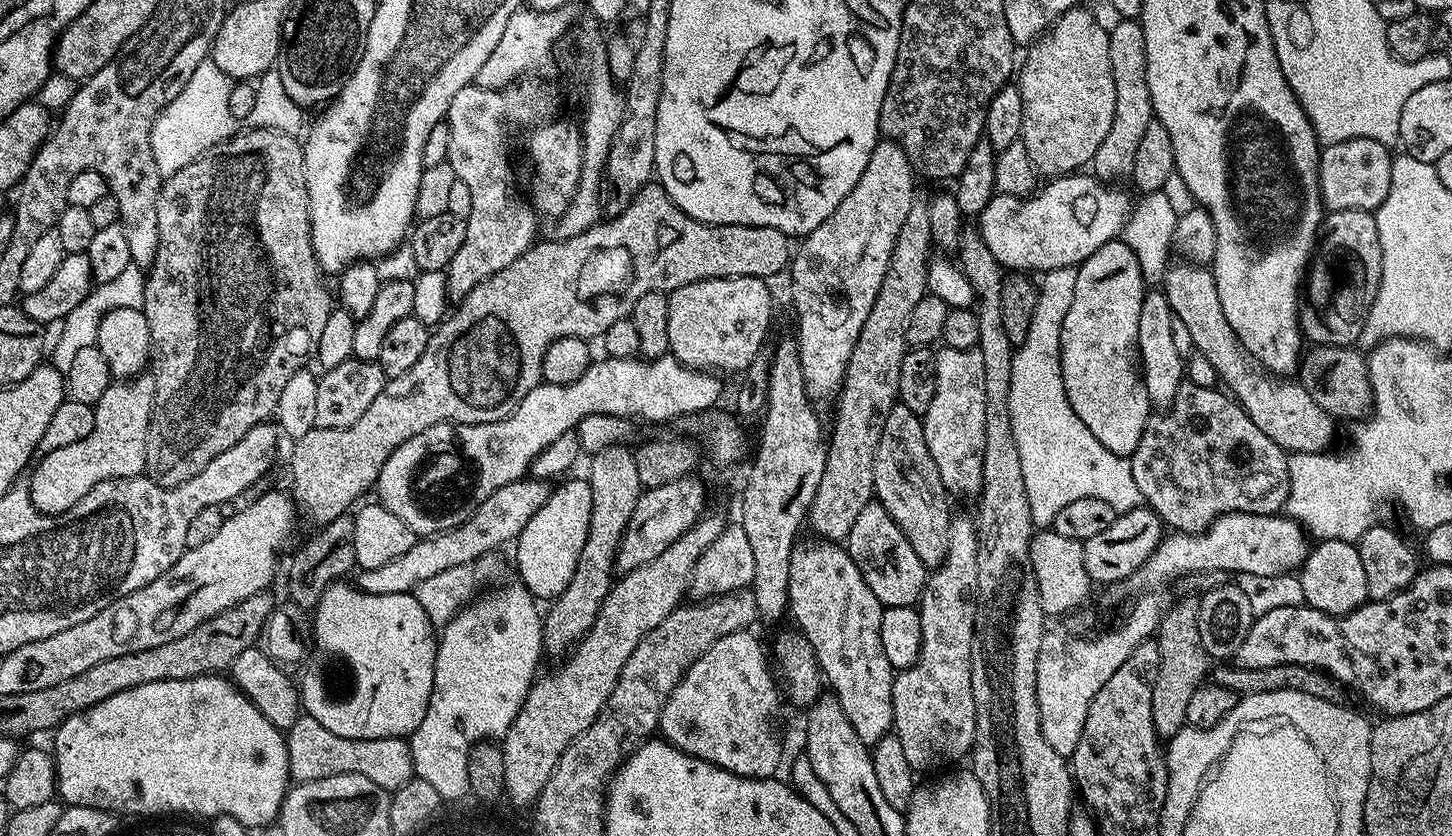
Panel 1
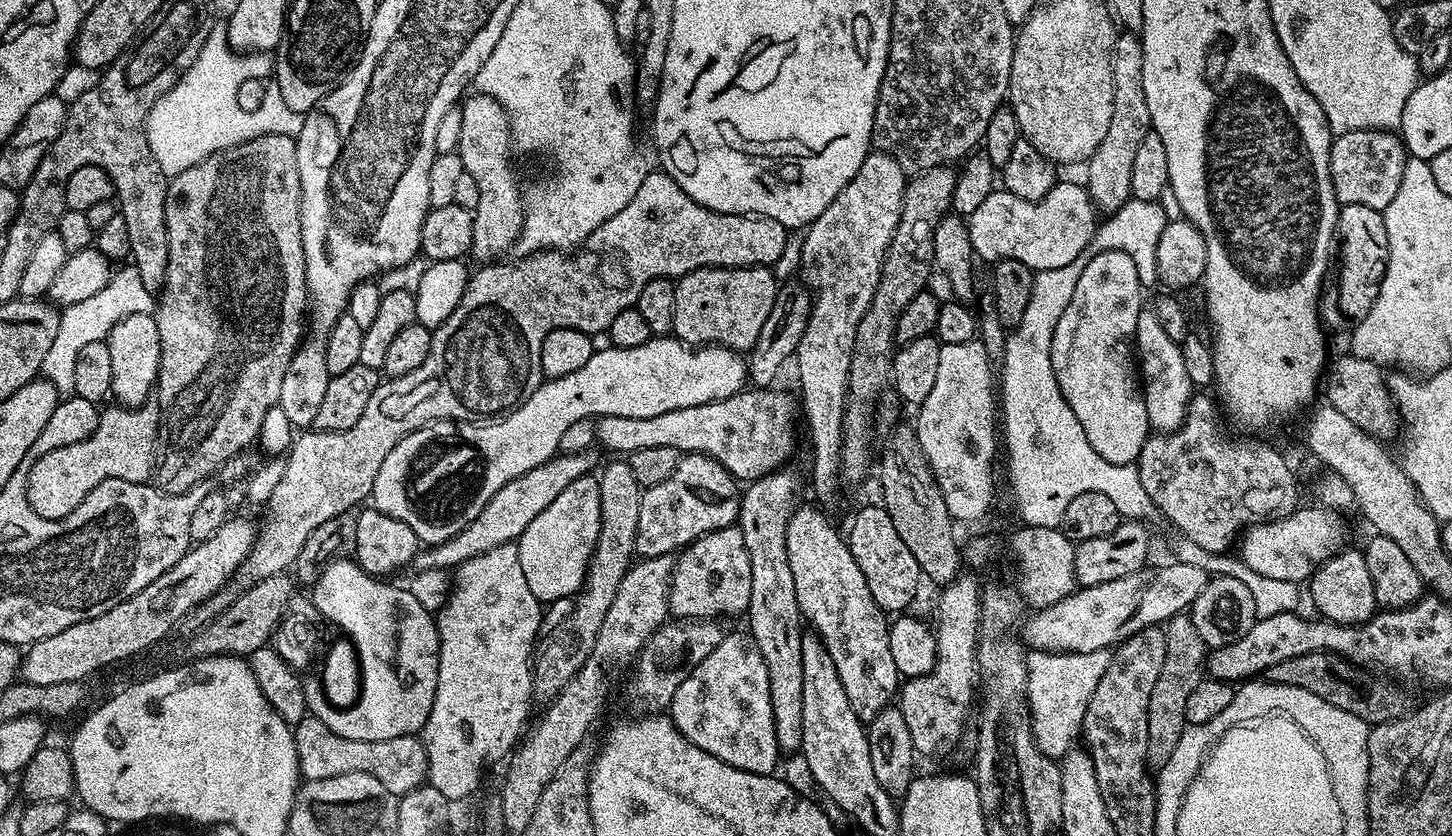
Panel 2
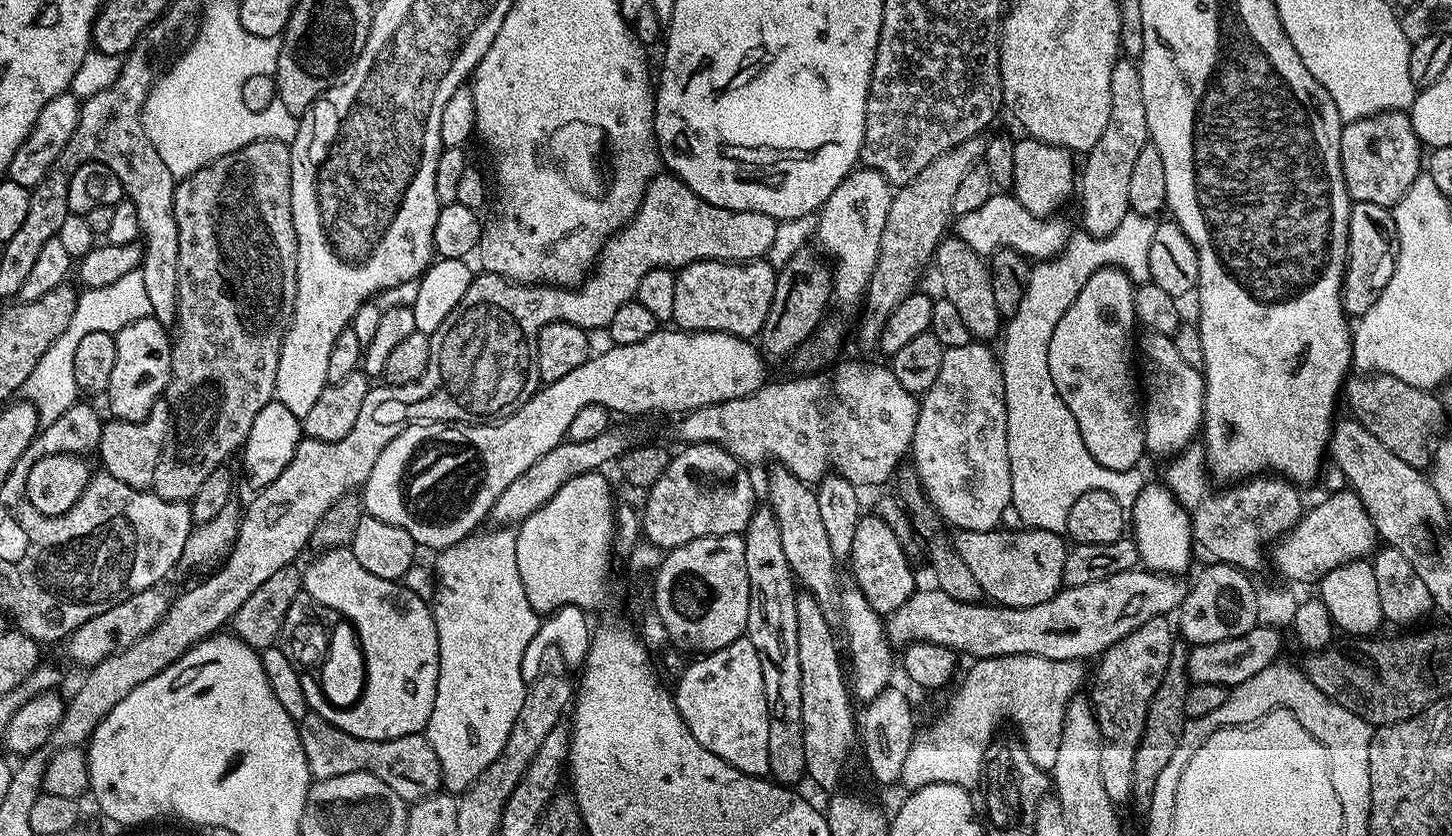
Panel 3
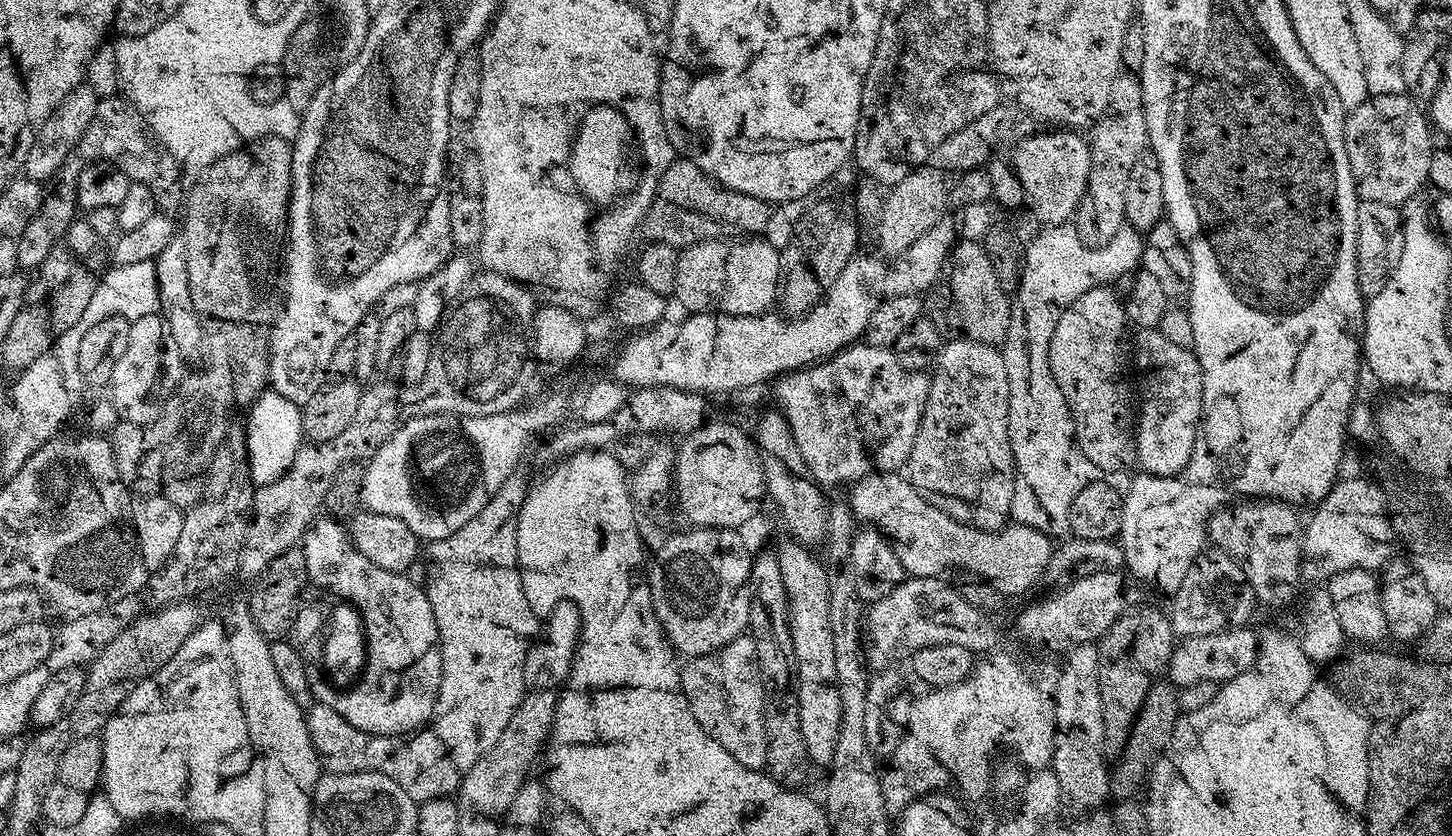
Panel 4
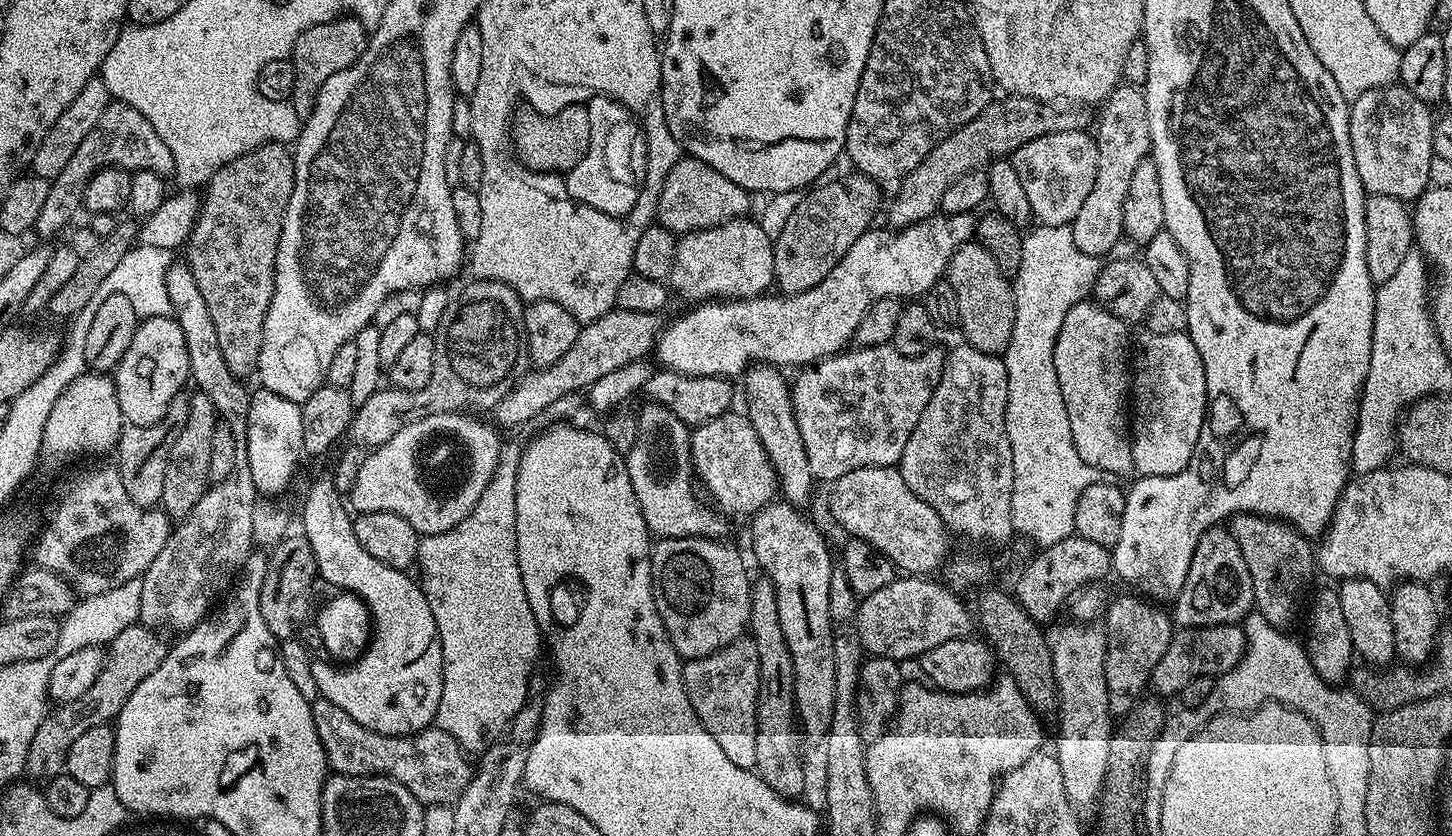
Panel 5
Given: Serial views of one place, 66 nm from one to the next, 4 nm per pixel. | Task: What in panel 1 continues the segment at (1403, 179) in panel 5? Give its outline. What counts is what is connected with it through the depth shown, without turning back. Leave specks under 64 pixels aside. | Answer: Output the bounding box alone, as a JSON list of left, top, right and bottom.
[1318,138,1394,213]

